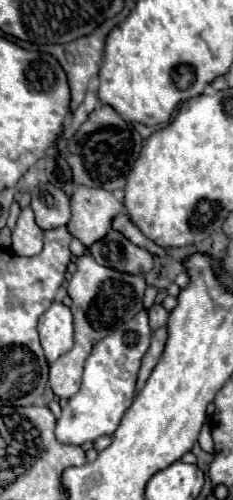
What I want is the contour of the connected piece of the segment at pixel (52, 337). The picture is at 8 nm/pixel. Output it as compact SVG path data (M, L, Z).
M53 302L49 310L43 314L43 318L39 320L39 336L49 364L55 362L67 350L71 350L73 346L71 310L61 302Z

